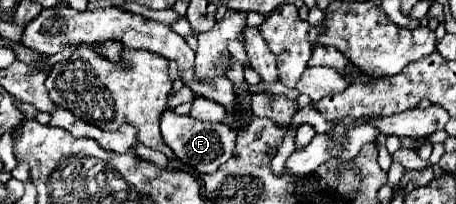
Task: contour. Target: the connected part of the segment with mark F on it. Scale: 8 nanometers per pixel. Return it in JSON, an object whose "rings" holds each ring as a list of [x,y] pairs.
{"rings":[[[166,109],[160,117],[160,129],[162,129],[164,143],[176,153],[176,157],[188,167],[196,169],[198,173],[214,173],[226,159],[232,157],[236,131],[224,123],[218,123],[218,125],[204,123],[192,117],[176,115],[172,109]]]}

